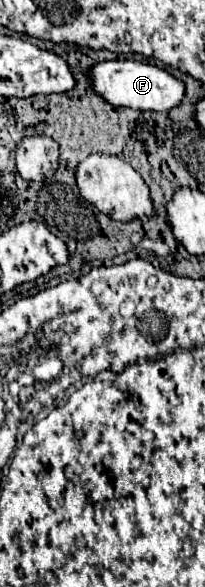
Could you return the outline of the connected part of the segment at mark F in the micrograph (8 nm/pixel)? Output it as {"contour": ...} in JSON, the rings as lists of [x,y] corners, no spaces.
{"contour":[[[103,61],[93,65],[89,79],[99,95],[115,107],[131,107],[137,111],[171,111],[185,99],[185,83],[167,69],[143,61]]]}

